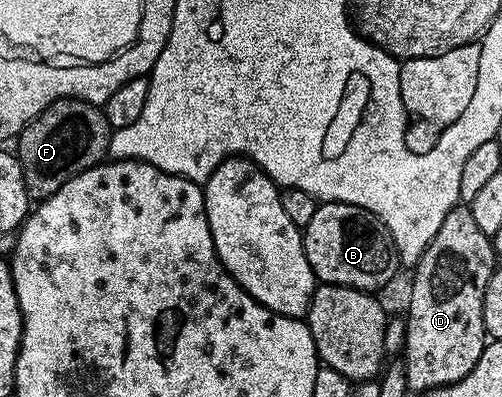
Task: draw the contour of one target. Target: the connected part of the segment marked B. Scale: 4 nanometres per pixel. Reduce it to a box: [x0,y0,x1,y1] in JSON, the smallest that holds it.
[302,201,398,293]

